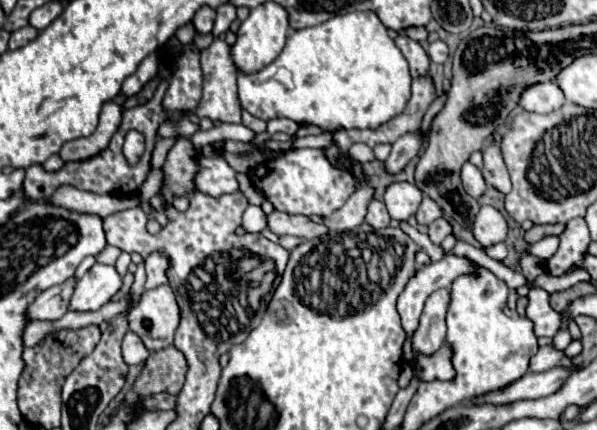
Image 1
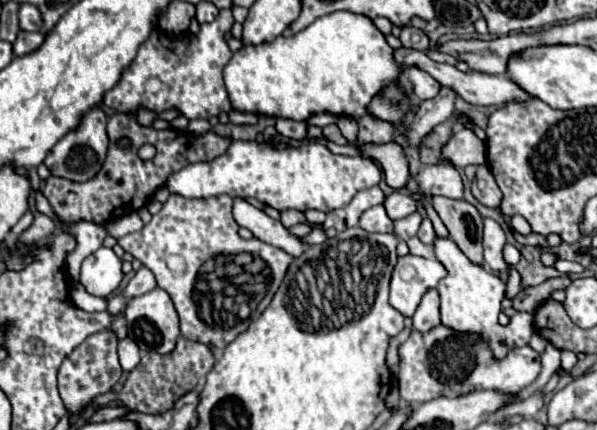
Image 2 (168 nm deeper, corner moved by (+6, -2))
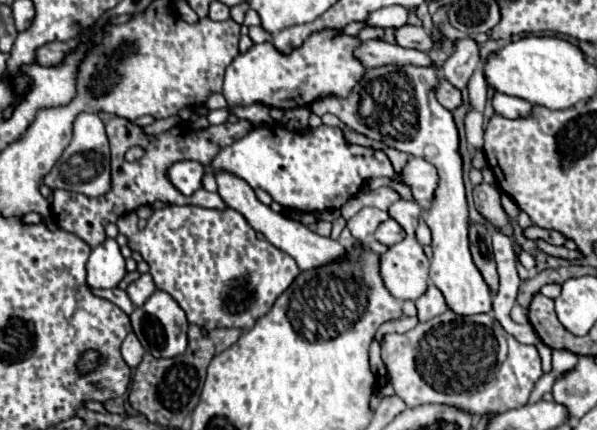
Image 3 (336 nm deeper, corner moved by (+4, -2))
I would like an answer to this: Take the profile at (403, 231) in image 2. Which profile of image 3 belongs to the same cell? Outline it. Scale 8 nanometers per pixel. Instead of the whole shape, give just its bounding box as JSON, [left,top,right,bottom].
[374,219,406,247]

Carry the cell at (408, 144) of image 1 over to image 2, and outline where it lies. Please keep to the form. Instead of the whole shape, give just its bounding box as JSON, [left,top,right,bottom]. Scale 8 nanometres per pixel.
[406,87,456,145]

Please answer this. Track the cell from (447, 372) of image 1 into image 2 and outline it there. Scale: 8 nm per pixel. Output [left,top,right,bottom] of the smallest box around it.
[398,325,540,403]

